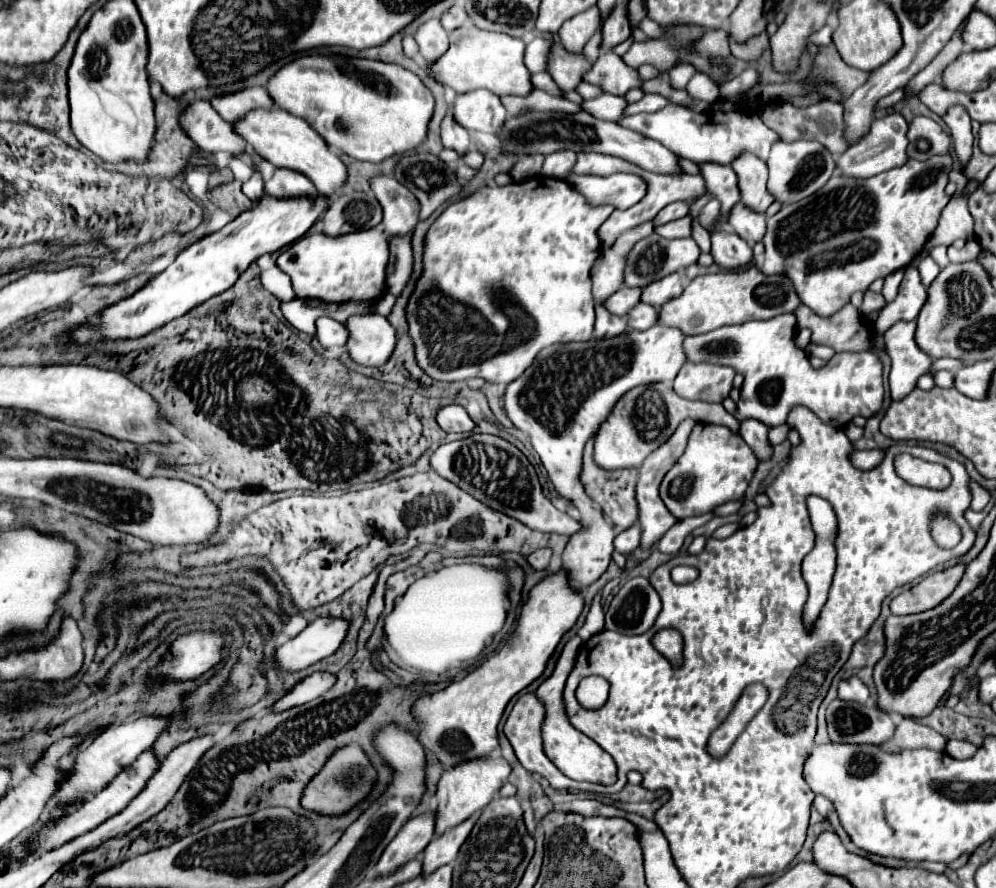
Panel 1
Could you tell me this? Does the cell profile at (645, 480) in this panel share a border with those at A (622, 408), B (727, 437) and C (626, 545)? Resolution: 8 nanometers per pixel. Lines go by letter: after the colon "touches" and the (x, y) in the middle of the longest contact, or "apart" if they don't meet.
A: touches (668, 439)
B: touches (666, 473)
C: touches (640, 533)

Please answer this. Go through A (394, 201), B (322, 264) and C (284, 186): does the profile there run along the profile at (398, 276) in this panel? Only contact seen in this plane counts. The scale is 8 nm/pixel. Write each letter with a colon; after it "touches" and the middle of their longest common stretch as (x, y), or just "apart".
A: touches (398, 236)
B: touches (388, 264)
C: apart

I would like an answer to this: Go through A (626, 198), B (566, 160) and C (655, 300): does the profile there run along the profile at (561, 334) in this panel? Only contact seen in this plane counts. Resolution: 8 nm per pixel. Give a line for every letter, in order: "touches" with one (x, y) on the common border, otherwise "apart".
A: touches (585, 196)
B: touches (551, 176)
C: apart

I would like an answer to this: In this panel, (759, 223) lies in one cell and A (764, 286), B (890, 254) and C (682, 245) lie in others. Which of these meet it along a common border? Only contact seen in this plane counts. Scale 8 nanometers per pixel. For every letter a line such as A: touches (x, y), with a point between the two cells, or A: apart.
A: apart
B: touches (765, 228)
C: apart

